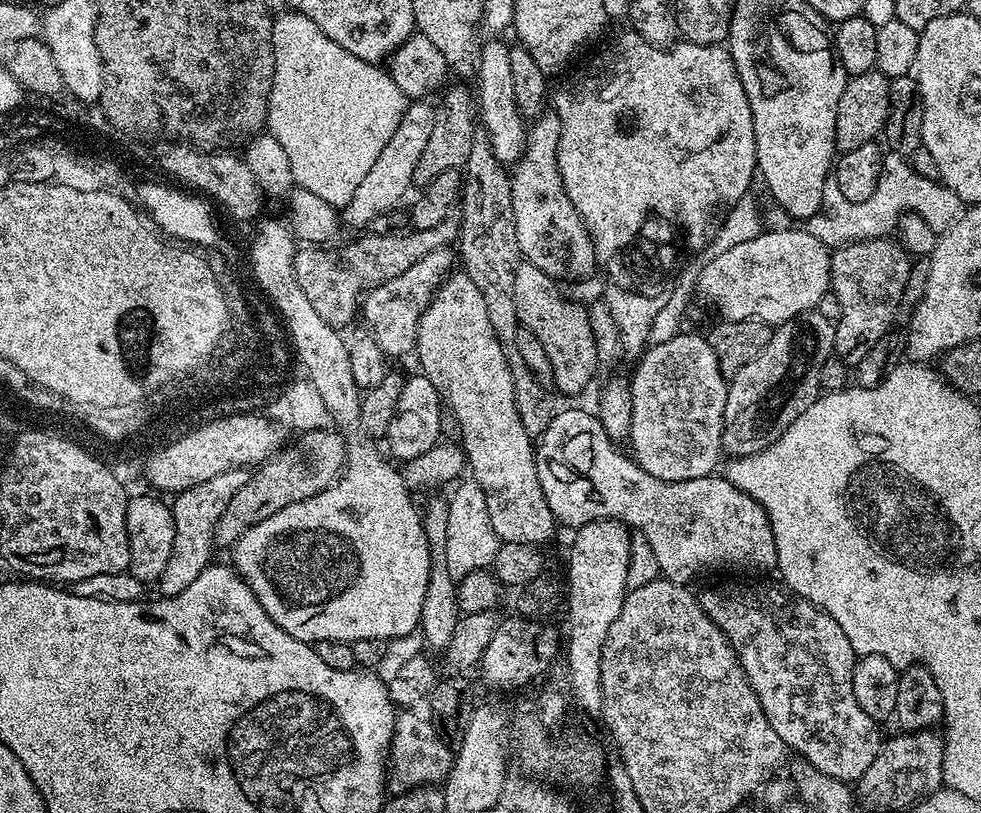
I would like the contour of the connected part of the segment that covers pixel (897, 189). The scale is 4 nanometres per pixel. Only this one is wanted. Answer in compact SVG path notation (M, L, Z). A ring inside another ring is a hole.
M888 154L883 157L881 177L877 189L866 202L850 202L842 196L838 182L829 178L824 183L824 202L822 210L807 221L807 231L812 232L829 249L835 250L846 244L857 244L860 240L875 240L889 235L897 227L905 213L922 217L936 234L955 224L960 219L962 203L958 194L940 183L939 179L924 178L912 169L903 156Z

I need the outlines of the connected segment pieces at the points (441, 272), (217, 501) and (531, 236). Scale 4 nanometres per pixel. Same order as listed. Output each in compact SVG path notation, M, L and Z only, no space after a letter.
M451 247L434 250L431 254L426 254L426 258L414 262L410 270L402 270L398 278L390 278L382 282L365 295L362 301L362 320L364 316L365 322L369 324L367 327L370 329L371 336L386 357L404 356L415 349L422 314L435 296L437 288L453 271L452 254L454 258Z
M231 468L226 474L218 474L218 478L210 478L210 482L202 482L198 486L190 486L185 492L171 501L170 507L174 518L174 547L170 550L170 562L166 562L166 570L162 570L158 581L159 595L177 596L186 590L186 586L194 583L194 578L202 574L208 565L213 563L214 545L212 539L218 526L218 520L226 511L230 498L238 494L238 489L248 481L249 473L242 468Z
M555 111L535 117L526 132L524 153L510 172L514 229L521 257L527 263L538 266L538 270L557 282L584 280L598 267L596 247L584 219L564 189L558 170L559 145L560 120Z

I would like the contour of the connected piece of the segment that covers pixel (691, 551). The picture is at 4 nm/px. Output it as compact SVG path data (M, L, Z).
M565 407L561 410L545 432L539 436L538 443L535 445L536 465L538 466L538 482L542 486L542 494L546 494L546 502L552 511L553 521L569 524L572 530L581 528L583 524L589 524L595 520L618 520L621 524L629 529L638 531L644 535L646 543L652 547L652 556L656 559L656 564L660 567L659 575L666 580L673 580L676 584L685 586L691 585L695 576L703 574L707 568L745 568L748 572L768 572L776 568L776 547L774 546L774 530L770 526L770 518L766 514L766 510L754 498L745 496L743 492L738 491L735 484L732 484L723 475L713 474L703 476L702 478L694 478L693 480L683 480L682 482L670 482L669 480L659 480L654 478L646 470L642 470L635 459L627 458L620 452L616 452L617 445L606 434L606 430L602 426L599 415L583 412L580 408Z

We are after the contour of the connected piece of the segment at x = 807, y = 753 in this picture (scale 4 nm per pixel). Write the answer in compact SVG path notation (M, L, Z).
M720 584L699 593L698 599L702 610L706 610L736 651L742 670L785 749L792 751L793 748L799 759L810 762L822 770L822 774L830 774L830 778L858 782L874 758L878 758L882 735L878 721L870 718L854 698L852 679L857 654L850 646L850 638L842 634L842 626L838 626L830 614L795 592L780 588L771 588L768 584Z

